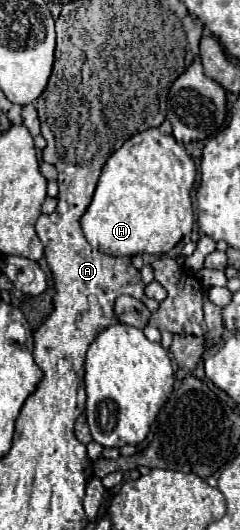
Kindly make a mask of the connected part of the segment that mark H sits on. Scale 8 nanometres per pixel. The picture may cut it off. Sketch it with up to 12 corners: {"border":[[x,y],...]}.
{"border":[[147,129],[103,165],[81,227],[103,253],[169,253],[197,171]]}

